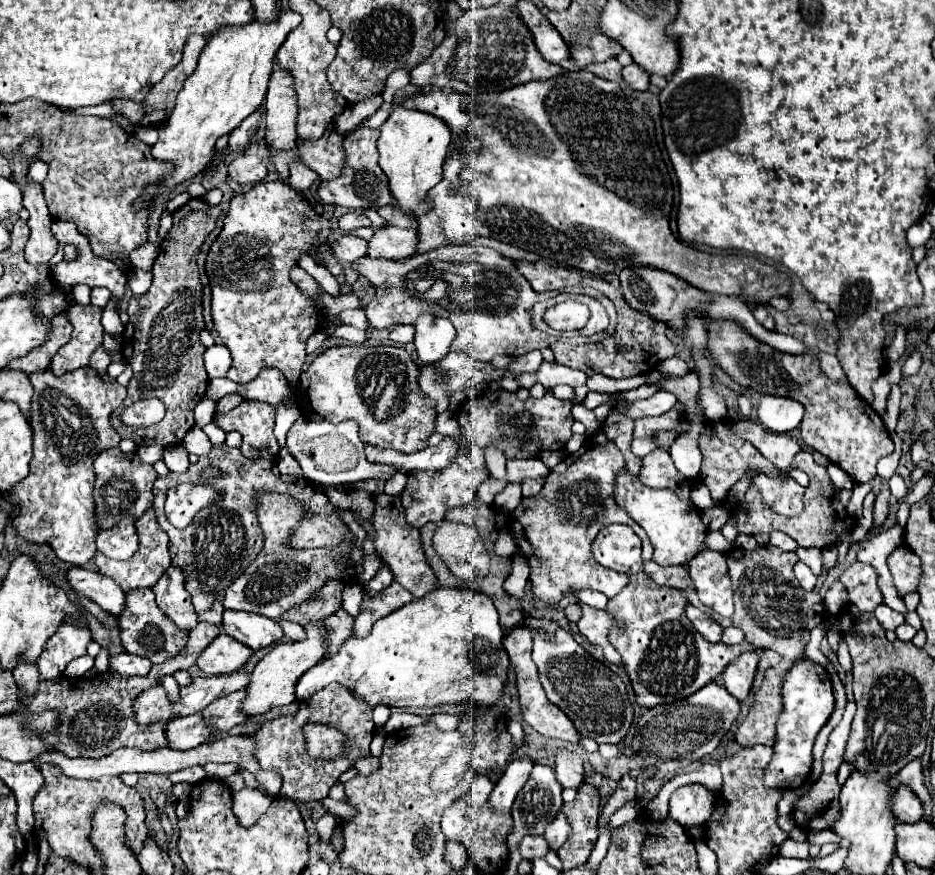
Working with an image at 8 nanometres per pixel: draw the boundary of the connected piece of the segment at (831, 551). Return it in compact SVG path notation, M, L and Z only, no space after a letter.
M831 545L822 550L823 554L823 567L827 570L831 570L836 566L838 559L838 549L837 546Z

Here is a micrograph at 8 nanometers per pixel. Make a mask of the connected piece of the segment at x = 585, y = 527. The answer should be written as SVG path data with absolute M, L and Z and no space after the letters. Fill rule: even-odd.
M598 432L584 440L576 454L566 456L550 472L550 478L546 478L538 496L524 498L514 510L514 538L528 560L532 592L540 604L556 606L566 592L582 588L598 590L608 598L614 598L630 582L628 576L600 566L590 548L602 526L618 522L634 528L632 518L616 506L612 496L614 478L622 468L622 452L604 436L604 432ZM594 456L598 458L594 460Z

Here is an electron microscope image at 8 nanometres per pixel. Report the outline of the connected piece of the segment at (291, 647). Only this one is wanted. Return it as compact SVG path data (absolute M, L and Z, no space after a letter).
M312 620L308 624L304 624L306 630L306 640L302 642L280 642L276 644L254 668L250 684L248 684L248 696L244 700L244 712L248 716L256 716L262 714L266 710L272 710L276 706L284 706L296 700L296 682L300 680L300 676L310 670L312 666L316 666L324 656L326 656L326 648L328 648L328 634L326 634L326 626L324 620Z

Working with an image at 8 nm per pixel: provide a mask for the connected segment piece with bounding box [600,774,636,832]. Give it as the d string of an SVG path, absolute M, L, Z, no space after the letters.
M626 774L626 776L620 780L618 790L612 794L612 798L610 798L610 800L606 802L606 806L604 806L604 814L602 814L602 818L600 818L600 832L606 828L606 822L608 822L610 814L612 814L616 808L620 808L622 804L626 804L628 800L634 800L634 786L636 786L636 782L632 780L630 774Z

